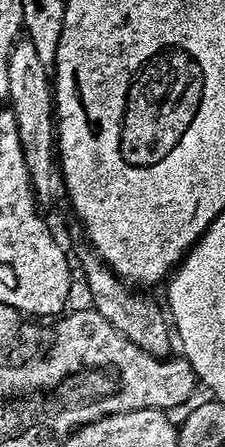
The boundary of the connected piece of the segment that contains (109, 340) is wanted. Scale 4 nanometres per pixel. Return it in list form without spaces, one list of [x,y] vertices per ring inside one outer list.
[[[91,307],[74,309],[55,322],[60,327],[60,349],[80,349],[88,365],[108,365],[108,361],[116,365],[116,401],[108,401],[104,409],[118,409],[121,413],[143,409],[173,411],[193,400],[192,392],[198,389],[196,373],[183,356],[161,359],[150,355],[123,337],[98,310]]]

